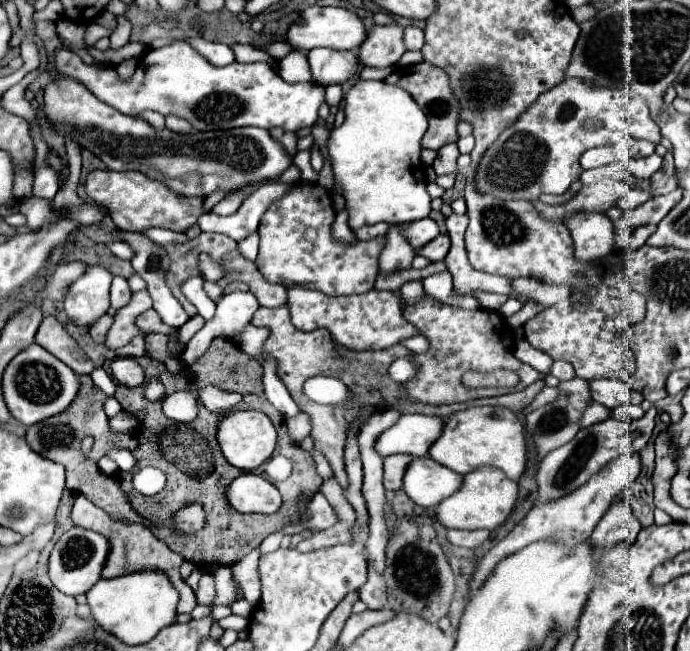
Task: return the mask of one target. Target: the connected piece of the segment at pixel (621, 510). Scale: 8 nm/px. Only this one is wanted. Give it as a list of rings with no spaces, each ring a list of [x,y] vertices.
[[[620,500],[606,510],[602,520],[594,528],[590,540],[594,542],[594,546],[608,550],[610,546],[614,548],[620,542],[626,542],[628,538],[636,540],[640,530],[642,530],[642,526],[636,520],[636,516],[632,514],[628,500]]]

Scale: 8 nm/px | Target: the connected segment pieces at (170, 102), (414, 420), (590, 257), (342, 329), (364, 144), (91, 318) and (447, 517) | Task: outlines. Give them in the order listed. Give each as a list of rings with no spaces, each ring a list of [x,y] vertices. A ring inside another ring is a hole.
[[[184,41],[150,50],[150,56],[140,58],[136,72],[128,80],[122,80],[112,66],[84,64],[76,52],[66,48],[56,48],[54,66],[58,74],[76,78],[98,100],[114,106],[122,114],[138,116],[144,110],[154,110],[162,116],[180,116],[200,132],[238,126],[260,126],[266,130],[280,126],[296,132],[316,124],[318,108],[326,102],[325,88],[317,83],[286,83],[266,62],[212,66]]]
[[[406,414],[388,428],[376,442],[376,450],[382,456],[390,454],[412,454],[424,456],[428,448],[438,440],[444,428],[444,418],[424,416],[424,414]]]
[[[602,212],[574,214],[566,220],[574,240],[574,256],[582,262],[594,262],[616,250],[612,222]]]
[[[294,286],[288,290],[288,308],[292,324],[298,330],[328,328],[332,334],[332,342],[338,344],[338,348],[344,346],[346,350],[354,352],[384,350],[418,334],[418,328],[402,316],[402,300],[396,292],[370,290],[352,296],[326,296],[318,290]]]
[[[358,80],[356,86],[350,88],[344,100],[344,122],[342,126],[334,128],[328,140],[328,152],[332,158],[332,172],[334,182],[344,188],[346,210],[350,214],[348,224],[350,228],[360,228],[366,224],[398,224],[398,222],[412,222],[426,218],[430,214],[430,196],[426,192],[424,180],[424,166],[420,162],[420,140],[428,128],[428,120],[412,96],[398,88],[390,86],[382,80]],[[374,182],[382,186],[376,188]]]
[[[88,266],[86,274],[78,278],[64,300],[68,318],[80,326],[90,328],[110,308],[112,274],[102,266]]]
[[[478,468],[464,476],[464,484],[454,496],[448,496],[438,504],[436,518],[446,528],[460,528],[460,530],[494,530],[506,522],[510,512],[514,510],[514,504],[518,500],[518,484],[510,480],[502,470],[498,468]]]

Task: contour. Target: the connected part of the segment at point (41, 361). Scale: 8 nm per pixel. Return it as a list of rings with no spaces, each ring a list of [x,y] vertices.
[[[30,344],[8,364],[2,378],[2,390],[10,414],[24,426],[32,426],[50,416],[64,412],[76,398],[80,390],[80,382],[72,368],[68,368],[64,362],[60,362],[40,344]]]

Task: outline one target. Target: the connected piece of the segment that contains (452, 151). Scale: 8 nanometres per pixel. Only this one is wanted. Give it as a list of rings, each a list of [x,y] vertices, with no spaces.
[[[450,142],[450,144],[446,144],[446,146],[442,146],[442,148],[438,150],[438,156],[434,158],[434,164],[432,164],[432,168],[434,168],[434,172],[436,172],[438,176],[442,176],[442,174],[452,174],[452,172],[458,170],[458,168],[456,168],[456,158],[458,158],[460,154],[458,154],[456,148],[458,148],[458,146],[456,146],[454,142]]]

